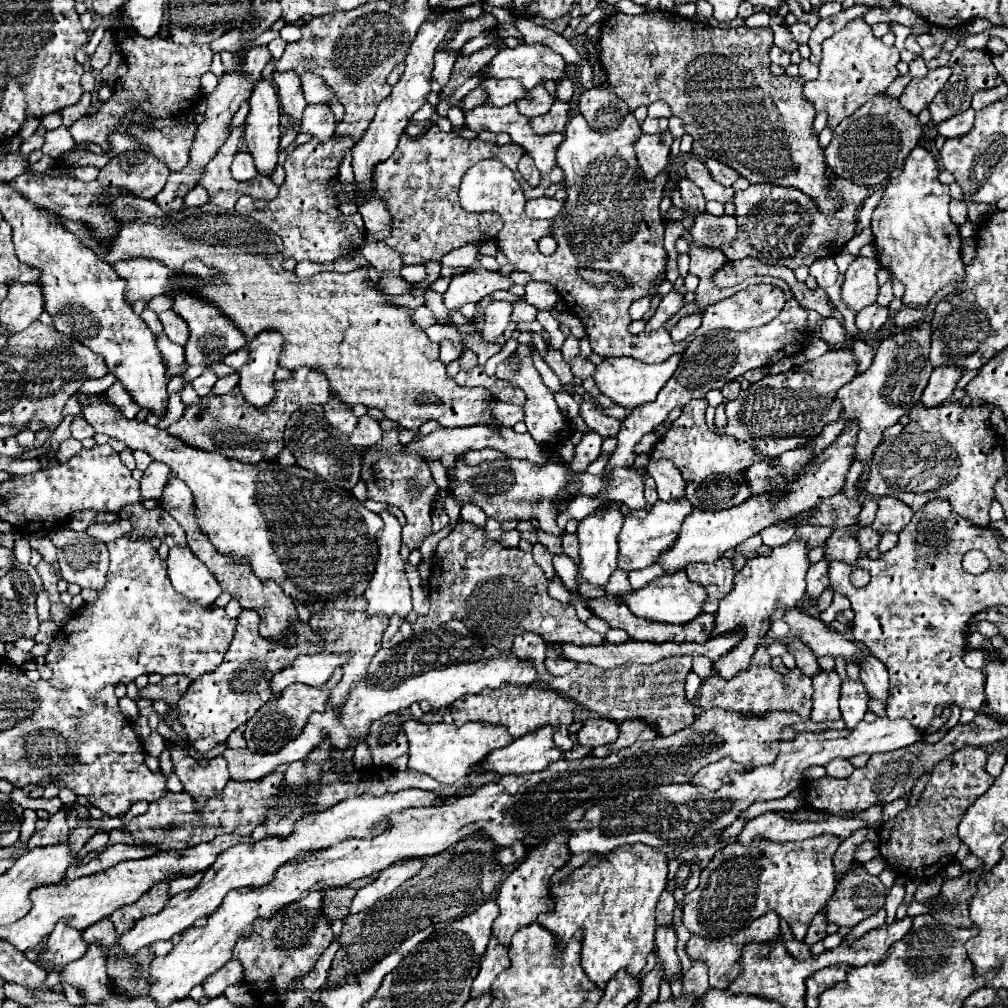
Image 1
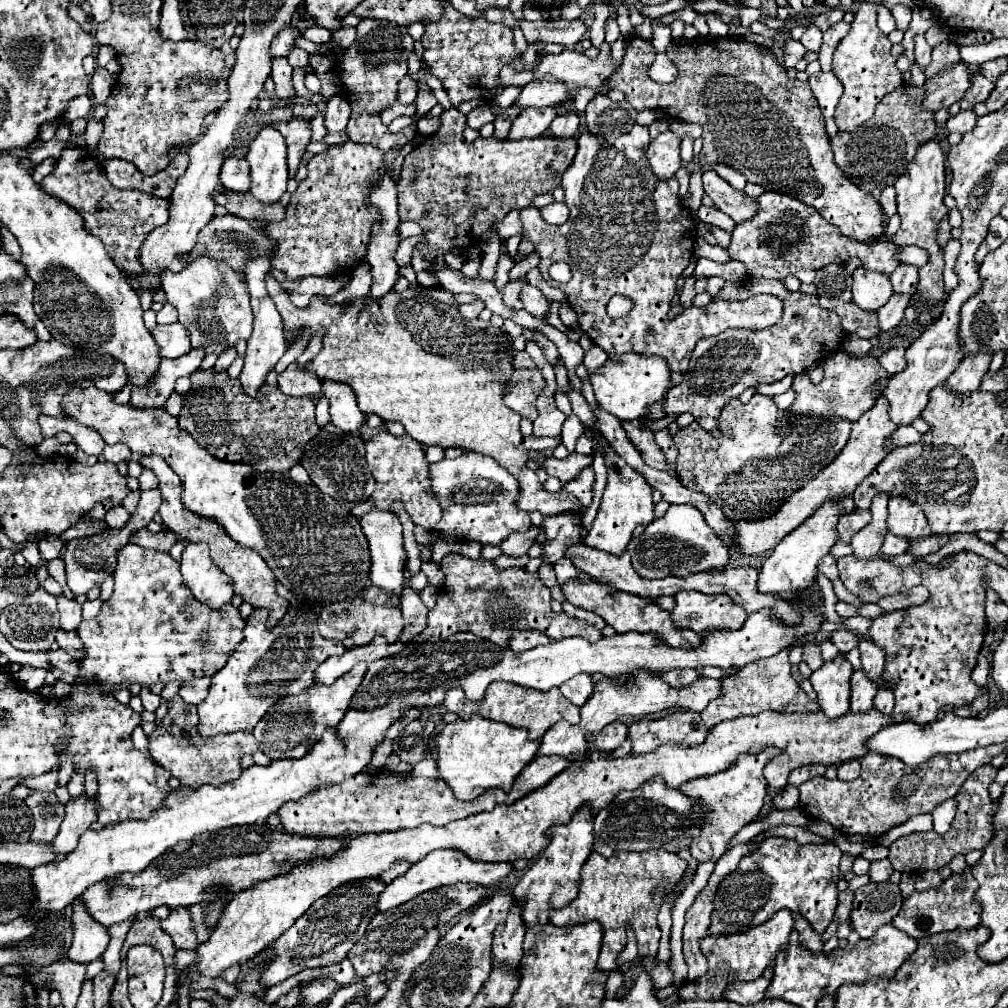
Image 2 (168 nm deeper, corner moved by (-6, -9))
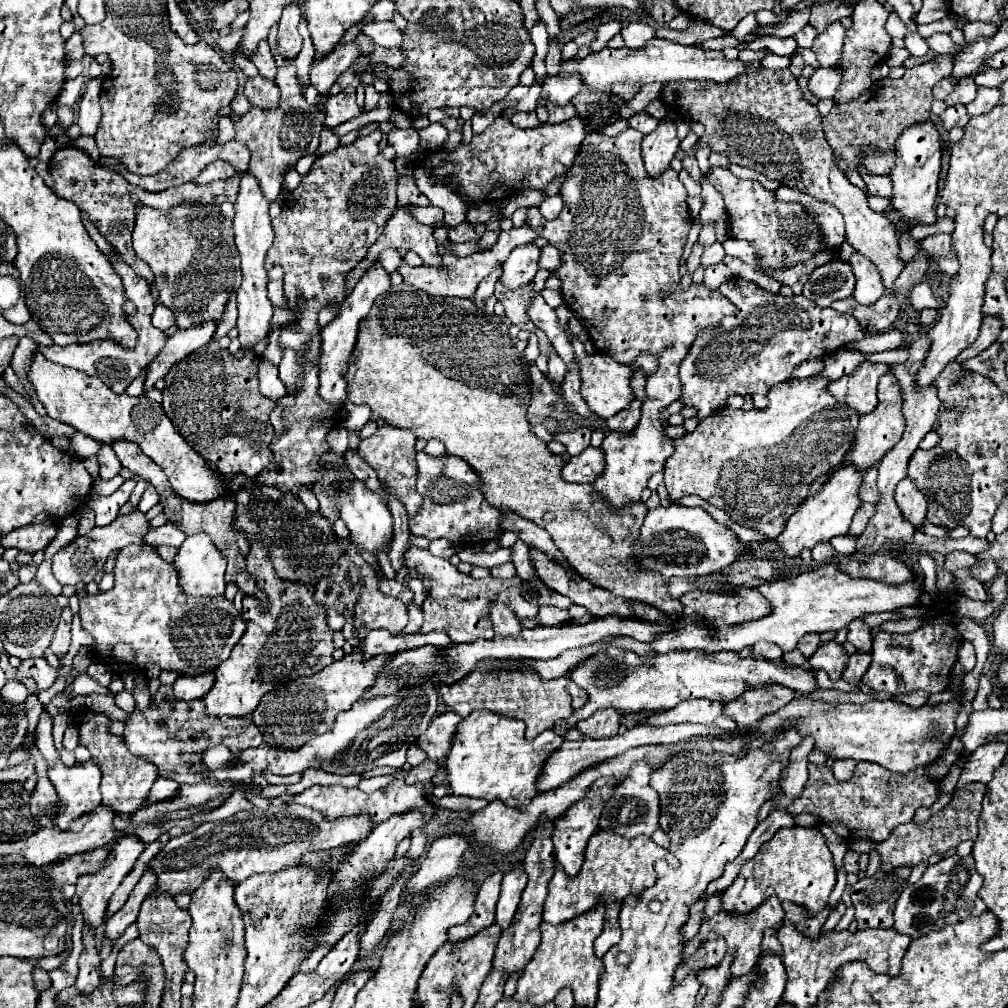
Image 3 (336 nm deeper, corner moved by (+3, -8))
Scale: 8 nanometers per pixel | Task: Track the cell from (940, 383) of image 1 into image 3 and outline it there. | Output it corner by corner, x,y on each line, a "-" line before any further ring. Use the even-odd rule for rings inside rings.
985,316
977,340
975,340
967,350
963,350
963,352
957,356
957,362
963,364
967,358
973,358
973,356
981,354
983,350
987,350
987,348
997,340
997,336
1001,334
1001,330
1003,330
1003,320
999,320
999,318
995,318
995,316

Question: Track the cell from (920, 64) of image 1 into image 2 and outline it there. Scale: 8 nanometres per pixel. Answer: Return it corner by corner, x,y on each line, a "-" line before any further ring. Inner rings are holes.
918,35
916,37
916,49
914,49
914,53
916,53
916,65
922,71
930,65
930,51
932,51
932,47
924,41
924,35

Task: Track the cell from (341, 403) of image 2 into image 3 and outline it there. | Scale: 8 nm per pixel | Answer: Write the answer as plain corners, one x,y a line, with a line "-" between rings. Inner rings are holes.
375,262
367,274
361,276
361,280
357,282
357,286
353,288
353,292
341,302
339,306
339,312
337,316
323,328
321,336
323,336
323,352
321,352
321,362
319,362
319,368
321,368
321,374
319,374
319,380
321,380
321,386
319,386
319,396
323,400
327,400
329,404
343,404
347,400
347,380
345,380
345,372
347,372
347,364
349,364
349,358
351,358
351,352
355,348
355,342
357,342
357,332
359,332
359,322
367,316
367,312
371,310
373,306
373,300
387,292
387,288
391,288
389,284
389,274
383,270
383,266
379,262

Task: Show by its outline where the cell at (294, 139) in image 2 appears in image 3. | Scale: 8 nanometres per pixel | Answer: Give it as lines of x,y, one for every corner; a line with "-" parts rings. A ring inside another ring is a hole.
287,60
285,66
277,68
275,84
281,92
281,100
277,108
249,108
247,114
235,124
235,140
245,144
251,152
249,172
257,178
263,194
269,202
277,200
281,194
281,184
285,176
285,168
297,162
303,156
315,154
319,148
319,134
325,126
325,112
317,106
307,104
303,98
303,84
297,76
297,66
293,60
-
311,114
311,116
309,116

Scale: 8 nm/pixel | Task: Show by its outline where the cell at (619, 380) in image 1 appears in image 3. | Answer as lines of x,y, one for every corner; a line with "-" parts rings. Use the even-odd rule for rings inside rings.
569,334
571,336
571,344
573,344
573,350
575,350
575,356
581,364
581,396
583,400
587,402
587,406
601,418
611,418
615,416
617,412
621,412
633,398
633,390
631,390
631,372
633,372
633,366
641,368
647,376
651,372
655,372
657,368
657,358
655,356
639,356
639,360
635,360
635,364
619,364
615,362
611,356
605,356
605,354
593,354
593,356
587,356
585,354
585,348
583,348
583,342
579,340
577,334

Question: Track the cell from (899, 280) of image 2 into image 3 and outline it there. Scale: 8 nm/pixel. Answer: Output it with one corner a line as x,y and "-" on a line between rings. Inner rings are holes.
905,230
905,232
901,234
899,246
901,246
901,252
903,252
903,260
905,260
905,264
909,264
911,256
919,250
919,240
913,240
913,238
909,236
909,232

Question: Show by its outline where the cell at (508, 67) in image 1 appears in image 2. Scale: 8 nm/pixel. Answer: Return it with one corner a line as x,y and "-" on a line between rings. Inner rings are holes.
604,42
600,47
598,59
588,59
584,53
576,49
564,49
558,55
546,53
536,61
532,69
534,79
542,77
556,77
560,83
566,85
568,93
574,95
580,87
594,87
598,89
606,77
616,71
616,65
610,59
610,45

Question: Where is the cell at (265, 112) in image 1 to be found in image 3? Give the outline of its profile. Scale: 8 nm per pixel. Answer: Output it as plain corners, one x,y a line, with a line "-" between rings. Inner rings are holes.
247,174
241,180
241,190
239,198
235,202
235,246
241,254
241,272
243,272
243,282
237,290
237,306
239,306
239,320
237,320
237,330
239,330
239,340
241,348
247,352
251,346
265,338
269,334
269,322
273,316
273,304
267,298
267,270
265,270
265,256
267,250
273,244
273,228
271,228
271,218
269,218
269,202
265,200
259,182
255,176

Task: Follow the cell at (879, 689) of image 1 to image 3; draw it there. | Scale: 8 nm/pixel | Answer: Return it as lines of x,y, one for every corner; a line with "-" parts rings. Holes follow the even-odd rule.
853,620
847,628
849,628
847,640
849,640
859,652
869,652
869,650
871,650
871,642
873,642
871,628
869,628
863,620

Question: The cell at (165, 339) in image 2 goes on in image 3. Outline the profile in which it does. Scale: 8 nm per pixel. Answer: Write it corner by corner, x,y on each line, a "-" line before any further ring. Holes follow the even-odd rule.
115,248
113,250
113,256
109,258
111,266
115,268
115,272
121,276
123,280
123,286
125,286
125,296
127,300
131,300
137,308
135,314
127,316
129,324
137,330
137,346
135,348
125,348
121,346
119,342
115,342
113,338
103,338
103,340
95,340
95,342
89,342
89,344
71,344
71,346
41,346
41,354
59,364
59,366
67,366
67,368
77,368
81,372
87,372
89,376
99,376
113,392
117,394
123,394
127,390
127,386
141,374
141,370
151,362
155,360
155,356
159,356
159,352
163,350
163,346
167,344
167,338
163,332
159,332
157,328
153,328
151,324
151,314
155,310
155,298
151,296
151,290
149,290
149,284
145,278
141,278
139,274
135,274
135,270
131,266
127,266
123,262
123,258
119,256
119,252

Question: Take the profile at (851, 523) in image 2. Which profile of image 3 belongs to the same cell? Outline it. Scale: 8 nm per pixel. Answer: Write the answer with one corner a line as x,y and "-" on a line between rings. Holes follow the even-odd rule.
861,504
861,508
857,510
857,514
855,514
855,518
853,518
853,524
851,524
851,528
849,528
849,534
853,534
853,536
859,536
863,530
865,530
865,526
867,526
867,522
869,522
869,518
873,516
873,512
875,512
875,506
873,504

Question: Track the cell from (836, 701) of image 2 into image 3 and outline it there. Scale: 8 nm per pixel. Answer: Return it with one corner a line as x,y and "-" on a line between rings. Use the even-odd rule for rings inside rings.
829,640
825,644
821,644
815,654
811,656
809,664
813,668
821,668
829,674
831,680
839,680
845,666
847,666
847,654
845,654
845,648
841,644
837,644
835,640

